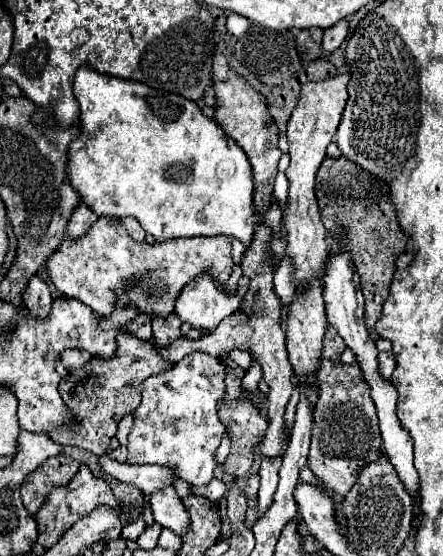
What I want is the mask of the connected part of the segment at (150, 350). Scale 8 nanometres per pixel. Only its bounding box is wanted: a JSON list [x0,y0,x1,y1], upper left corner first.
[49,333,173,455]

